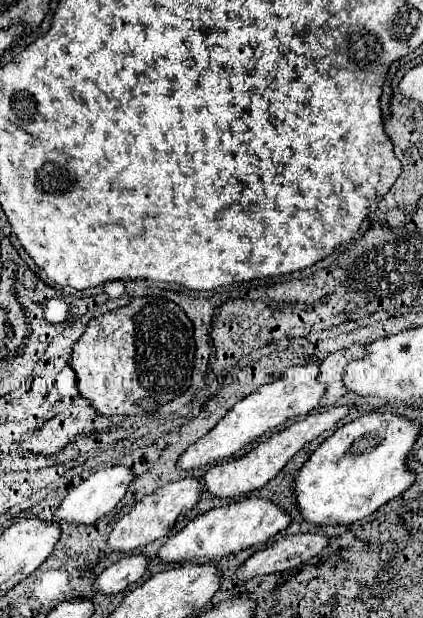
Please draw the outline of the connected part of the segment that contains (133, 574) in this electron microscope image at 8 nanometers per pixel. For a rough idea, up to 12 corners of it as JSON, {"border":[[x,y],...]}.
{"border":[[130,554],[96,578],[96,590],[118,594],[140,580],[146,554]]}

